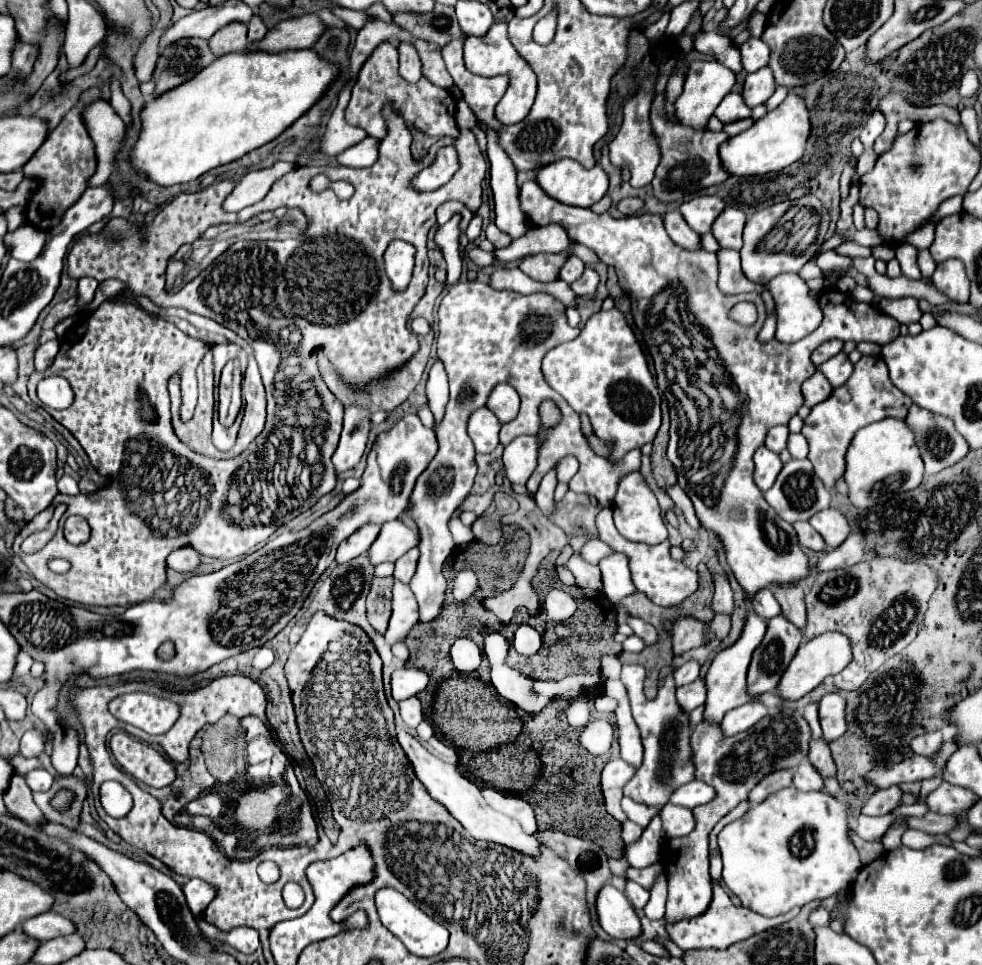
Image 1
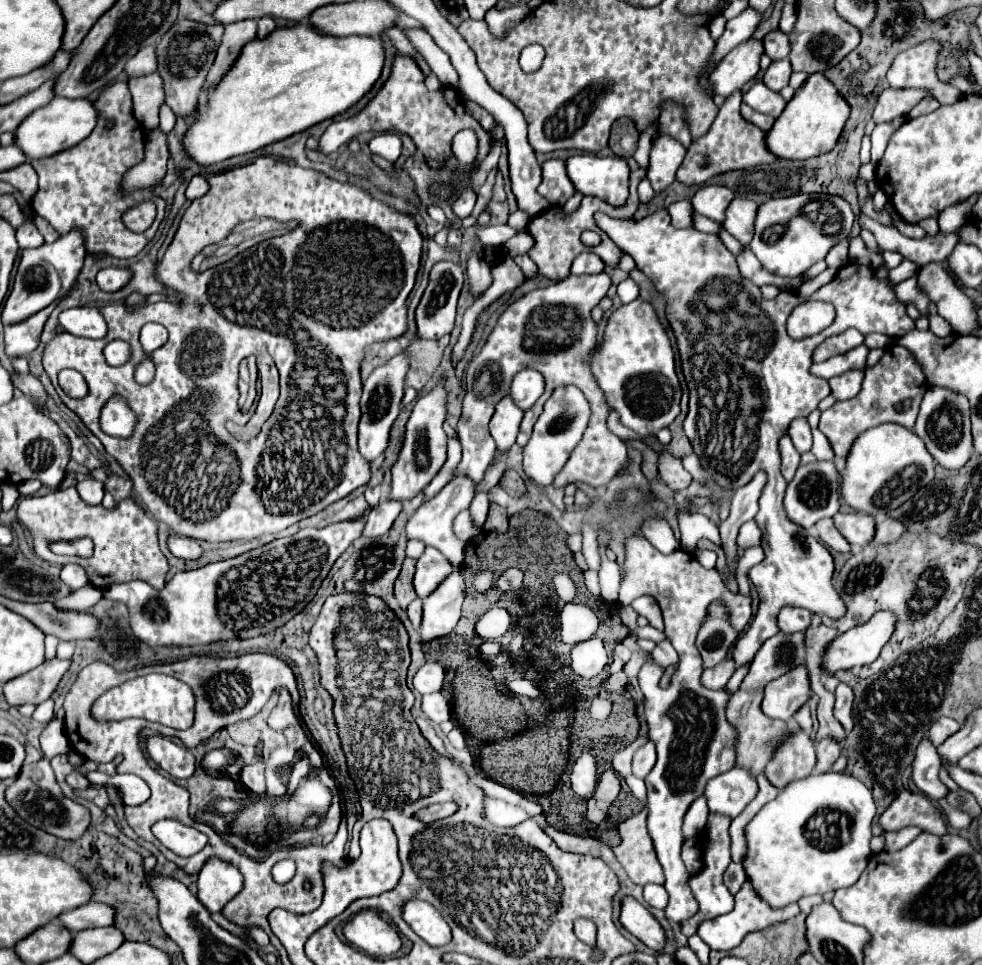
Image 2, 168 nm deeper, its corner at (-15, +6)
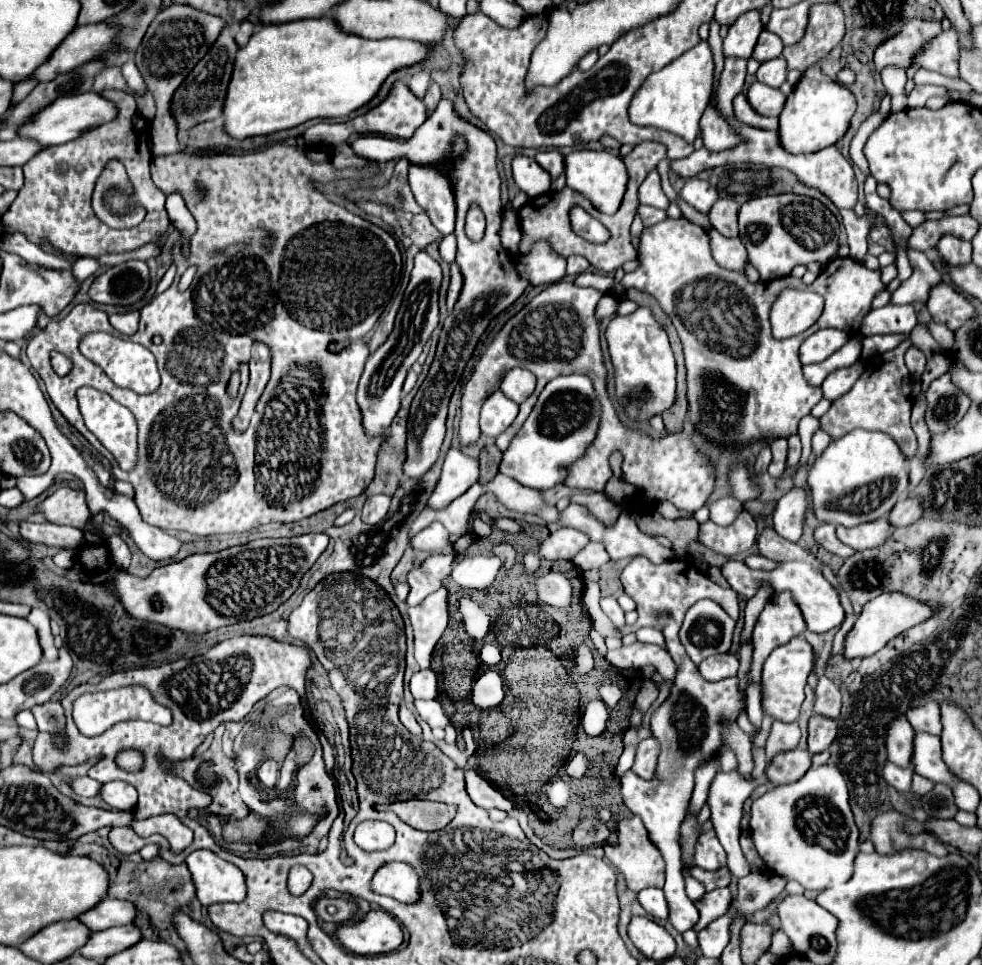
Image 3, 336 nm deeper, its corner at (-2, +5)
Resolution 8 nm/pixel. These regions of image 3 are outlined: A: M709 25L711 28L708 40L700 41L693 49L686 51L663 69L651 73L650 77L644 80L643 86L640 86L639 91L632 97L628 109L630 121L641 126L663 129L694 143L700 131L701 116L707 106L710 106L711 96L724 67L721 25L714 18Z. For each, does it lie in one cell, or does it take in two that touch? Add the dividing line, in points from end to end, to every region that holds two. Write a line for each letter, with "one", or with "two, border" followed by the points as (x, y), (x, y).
A: two, border (708, 40), (711, 59), (714, 63), (713, 82), (715, 84)

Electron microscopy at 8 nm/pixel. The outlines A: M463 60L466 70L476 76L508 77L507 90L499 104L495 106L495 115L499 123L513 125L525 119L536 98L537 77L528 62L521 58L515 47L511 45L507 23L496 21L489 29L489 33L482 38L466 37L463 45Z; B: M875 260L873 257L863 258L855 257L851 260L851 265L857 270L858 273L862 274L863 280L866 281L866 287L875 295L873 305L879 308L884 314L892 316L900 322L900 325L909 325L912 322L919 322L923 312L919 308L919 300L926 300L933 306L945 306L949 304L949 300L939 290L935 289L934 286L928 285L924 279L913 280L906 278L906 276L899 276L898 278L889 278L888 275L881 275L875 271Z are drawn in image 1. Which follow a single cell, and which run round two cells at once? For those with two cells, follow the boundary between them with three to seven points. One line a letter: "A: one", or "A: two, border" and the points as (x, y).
A: one
B: two, border (875, 296), (894, 300), (899, 297), (912, 296), (918, 301)

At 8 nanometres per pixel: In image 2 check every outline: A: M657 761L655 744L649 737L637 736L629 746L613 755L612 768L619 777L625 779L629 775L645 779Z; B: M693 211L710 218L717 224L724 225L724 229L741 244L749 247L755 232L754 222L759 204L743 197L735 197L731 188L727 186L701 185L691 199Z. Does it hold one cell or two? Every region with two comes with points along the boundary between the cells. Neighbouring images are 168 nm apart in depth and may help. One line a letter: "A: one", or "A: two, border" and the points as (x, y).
A: two, border (648, 740), (634, 754), (631, 762), (631, 774)
B: two, border (734, 196), (724, 211), (723, 223)

